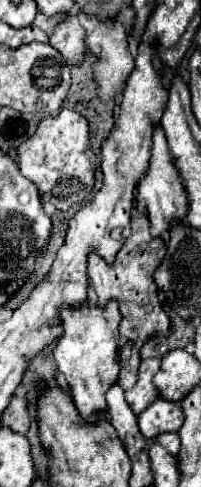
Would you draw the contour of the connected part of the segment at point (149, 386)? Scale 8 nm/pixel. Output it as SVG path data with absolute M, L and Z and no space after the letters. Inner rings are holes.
M151 358L151 360L143 360L139 366L139 374L137 374L137 384L125 394L127 402L131 404L135 414L141 414L151 402L155 402L159 398L157 388L153 386L153 376L159 370L161 358Z

